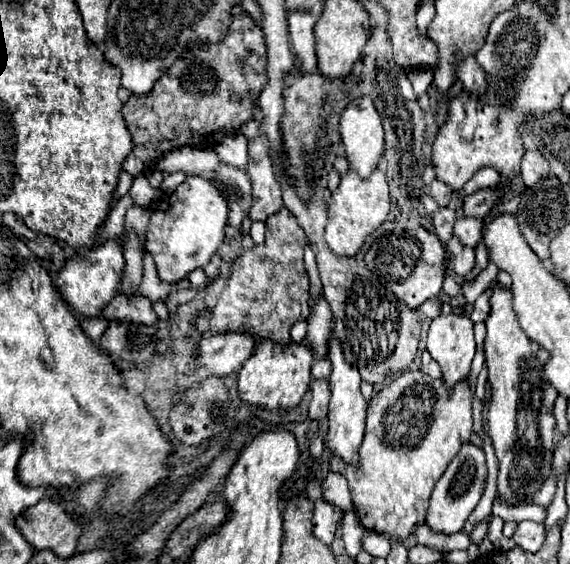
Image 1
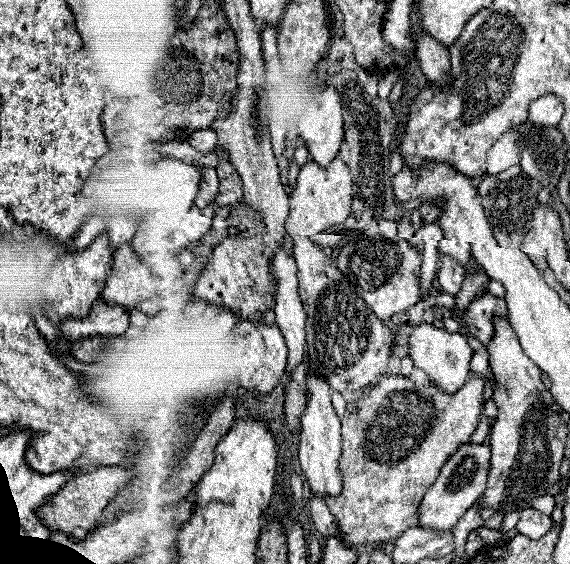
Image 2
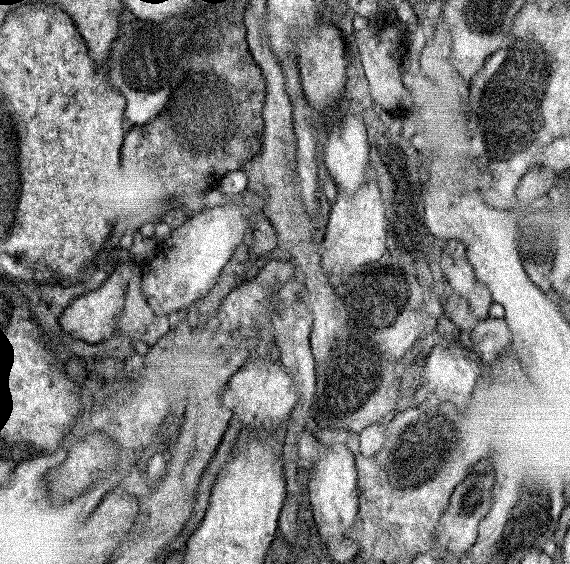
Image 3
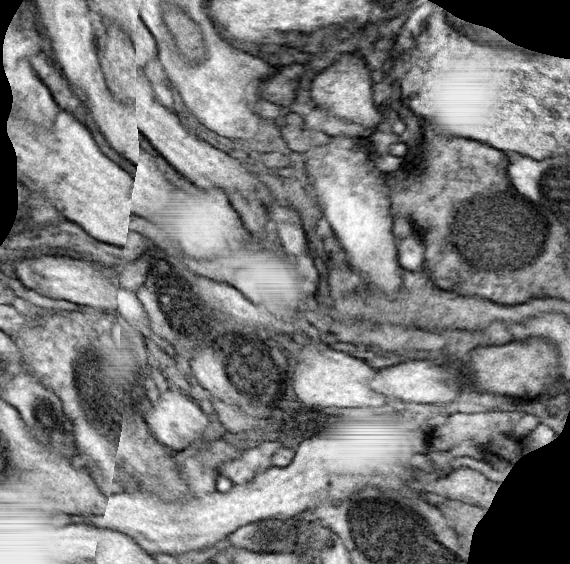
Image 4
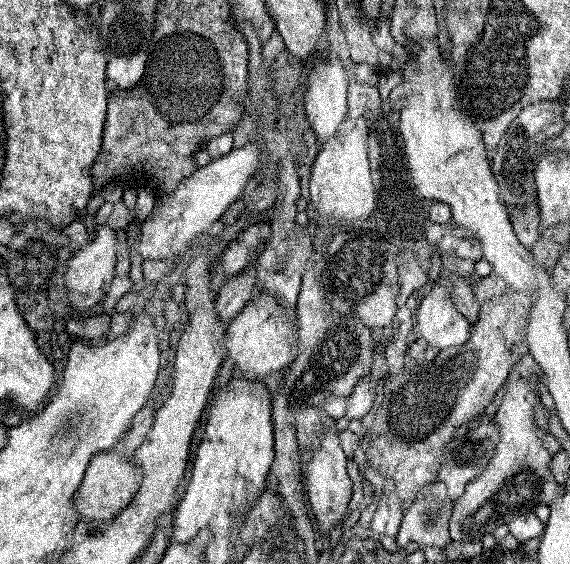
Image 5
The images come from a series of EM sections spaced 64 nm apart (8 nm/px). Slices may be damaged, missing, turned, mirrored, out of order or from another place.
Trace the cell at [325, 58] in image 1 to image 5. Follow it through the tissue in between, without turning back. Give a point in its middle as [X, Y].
[295, 2]

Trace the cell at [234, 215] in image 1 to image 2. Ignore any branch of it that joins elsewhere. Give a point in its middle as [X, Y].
[210, 187]

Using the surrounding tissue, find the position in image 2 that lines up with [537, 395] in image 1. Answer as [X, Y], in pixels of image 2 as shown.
[545, 411]

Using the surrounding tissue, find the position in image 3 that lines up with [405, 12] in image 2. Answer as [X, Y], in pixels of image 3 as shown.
[424, 54]

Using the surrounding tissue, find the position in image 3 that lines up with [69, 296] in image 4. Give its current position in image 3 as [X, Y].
[353, 506]

